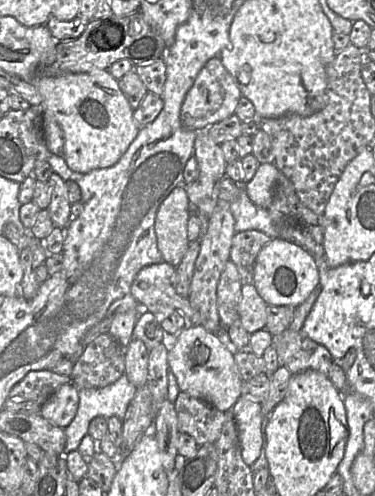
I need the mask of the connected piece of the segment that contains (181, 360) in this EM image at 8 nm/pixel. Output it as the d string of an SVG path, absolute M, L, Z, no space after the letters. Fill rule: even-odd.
M189 324L169 341L167 350L169 368L181 392L199 398L222 412L231 410L241 396L243 381L238 374L234 355L218 334L202 325Z

